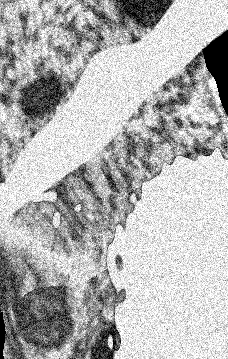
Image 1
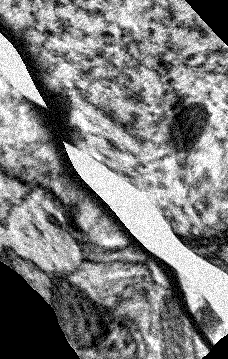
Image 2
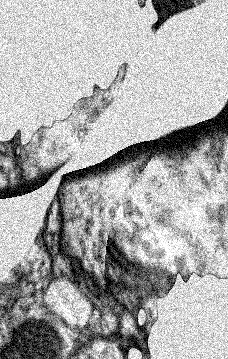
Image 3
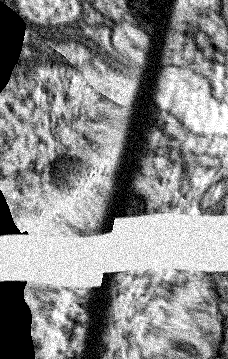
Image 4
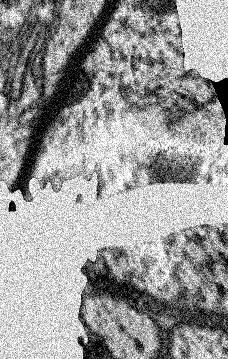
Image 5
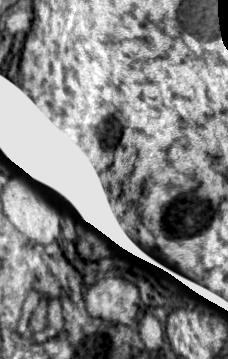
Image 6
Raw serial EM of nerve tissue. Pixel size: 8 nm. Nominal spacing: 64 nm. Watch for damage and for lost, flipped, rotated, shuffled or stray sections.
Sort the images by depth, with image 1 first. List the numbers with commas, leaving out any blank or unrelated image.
1, 5, 2, 6, 3, 4

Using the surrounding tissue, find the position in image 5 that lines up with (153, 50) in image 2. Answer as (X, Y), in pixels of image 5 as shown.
(176, 90)

